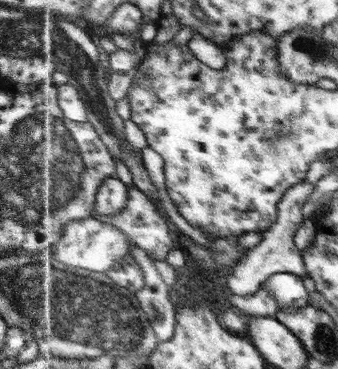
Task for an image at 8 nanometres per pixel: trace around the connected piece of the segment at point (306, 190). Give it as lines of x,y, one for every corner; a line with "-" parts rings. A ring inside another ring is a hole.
303,181
292,187
288,194
279,204
279,219
277,224
270,230
264,231
262,241
254,248
247,251
247,255
238,263
238,266
230,272
228,276
228,286
234,295
250,296
262,290
265,282
270,280
271,276
279,272
291,272
300,276
309,276
306,261
301,248
295,241
297,232
306,222
304,219
304,206
308,204
310,196
318,190
318,185
313,182

